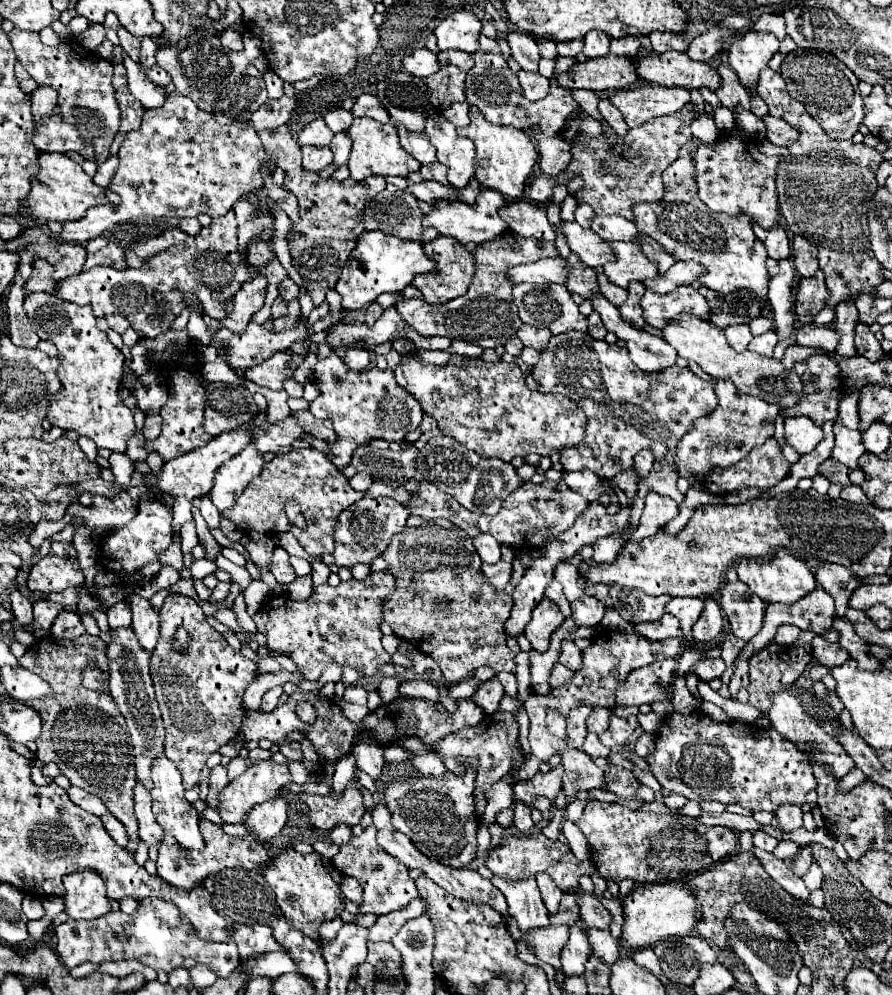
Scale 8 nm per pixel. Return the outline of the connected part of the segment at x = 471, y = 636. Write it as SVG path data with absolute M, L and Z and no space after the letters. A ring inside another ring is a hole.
M410 516L406 528L396 534L396 538L392 538L388 550L382 556L388 564L388 572L392 572L396 578L396 590L384 600L384 620L392 626L398 638L432 656L442 668L442 676L448 684L456 684L462 678L472 676L480 666L490 666L494 672L514 672L514 654L506 646L504 634L504 622L512 610L512 596L494 590L486 582L480 570L482 562L472 546L470 536L442 518L424 520Z

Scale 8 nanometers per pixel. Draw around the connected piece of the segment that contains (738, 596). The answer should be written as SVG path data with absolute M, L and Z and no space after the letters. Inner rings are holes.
M726 582L720 590L720 606L726 612L736 638L748 642L760 632L766 604L744 586L744 582Z

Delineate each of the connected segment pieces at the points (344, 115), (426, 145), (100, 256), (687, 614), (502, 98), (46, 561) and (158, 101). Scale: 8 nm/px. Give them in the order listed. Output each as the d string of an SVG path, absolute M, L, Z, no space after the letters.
M334 108L334 110L330 110L330 112L324 114L324 121L334 134L348 130L353 118L352 112L344 110L344 108Z
M396 126L396 128L400 134L400 144L410 156L414 156L422 164L436 162L436 148L432 146L432 142L424 132L410 132L404 130L404 126Z
M110 242L104 250L98 250L98 252L88 252L88 258L86 258L86 264L84 264L84 270L90 270L98 264L108 264L108 266L114 266L116 270L126 270L128 264L124 260L124 250Z
M672 598L672 602L666 606L666 612L680 620L680 628L688 642L692 640L692 626L696 618L700 618L702 608L704 608L702 598Z
M480 36L480 50L472 54L472 60L474 60L474 68L468 72L468 78L466 78L466 102L470 106L476 106L484 114L484 118L488 122L492 122L492 124L514 126L514 128L520 128L526 134L532 132L532 126L538 126L544 134L558 136L566 128L566 122L578 110L578 102L572 98L572 90L562 88L556 82L560 72L566 72L574 64L578 64L576 58L562 58L562 56L558 56L555 59L555 72L550 79L552 83L550 94L544 100L538 100L538 102L528 102L524 98L518 77L508 68L498 42L494 42L492 38Z
M54 542L48 556L44 556L28 576L26 586L32 592L62 592L72 586L82 586L84 574L76 562L76 550L72 544Z
M122 54L122 64L126 68L126 76L128 76L128 86L130 92L136 100L142 102L144 108L156 108L164 104L164 88L154 86L148 76L140 70L138 62L132 62L132 58L128 58L128 54Z

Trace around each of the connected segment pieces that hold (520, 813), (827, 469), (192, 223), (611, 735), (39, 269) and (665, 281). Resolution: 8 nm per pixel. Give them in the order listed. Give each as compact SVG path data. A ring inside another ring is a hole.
M516 802L514 804L514 826L522 832L522 834L530 834L534 822L530 818L530 806L524 806L524 802Z
M832 458L824 460L820 466L818 466L818 474L828 478L832 484L838 484L838 486L847 486L851 482L848 477L848 468L843 464L834 462Z
M180 218L176 226L178 226L184 234L188 234L188 236L196 236L196 234L200 232L200 228L202 228L196 218Z
M612 714L610 718L610 728L600 734L600 742L604 746L608 746L610 750L616 750L620 746L626 744L626 740L630 738L630 734L636 730L638 722L636 722L636 716L628 716L628 718L620 718L616 714Z
M38 258L34 262L34 270L32 270L28 282L24 284L24 292L38 292L38 290L42 290L42 292L54 294L56 280L52 278L52 272L54 272L52 266L48 262L44 262L44 260Z
M676 262L674 266L670 266L664 274L658 274L656 278L652 278L652 282L646 282L646 288L652 288L656 294L666 294L676 290L682 284L694 284L698 280L698 274L704 268L698 266L696 262Z

